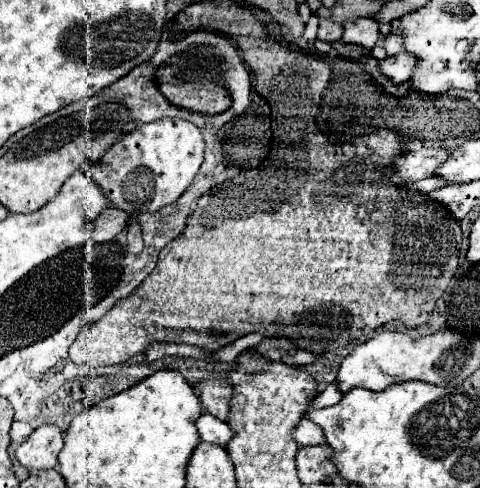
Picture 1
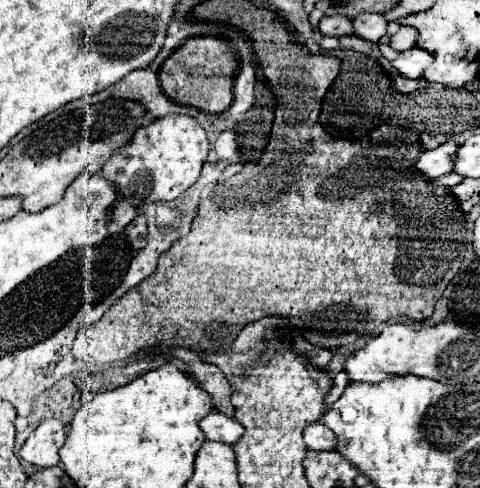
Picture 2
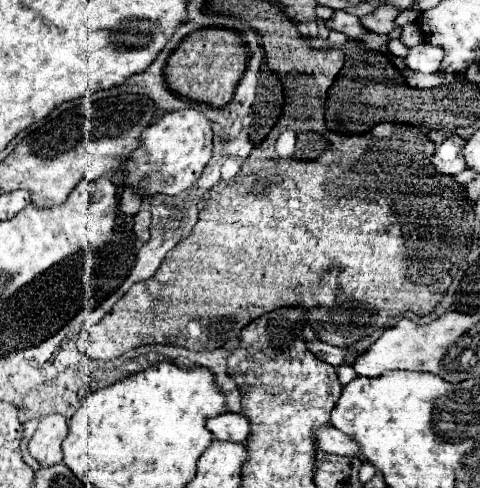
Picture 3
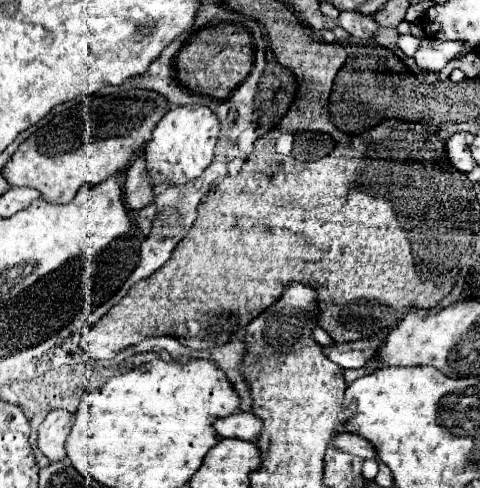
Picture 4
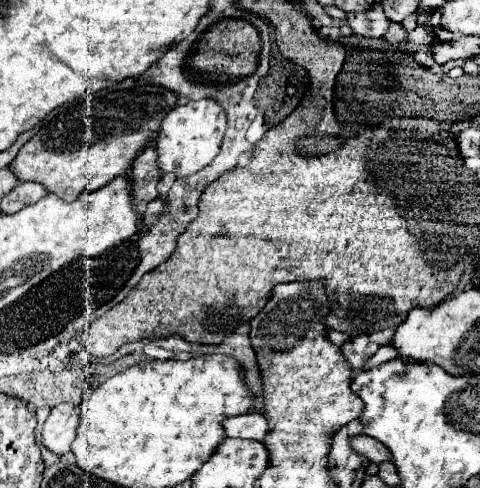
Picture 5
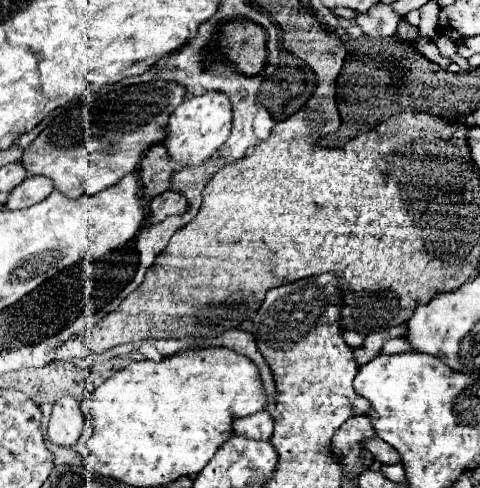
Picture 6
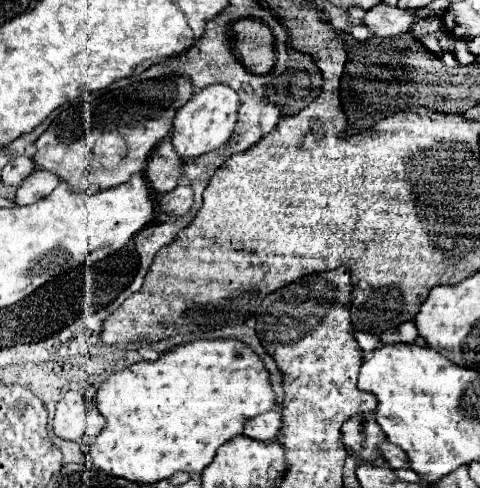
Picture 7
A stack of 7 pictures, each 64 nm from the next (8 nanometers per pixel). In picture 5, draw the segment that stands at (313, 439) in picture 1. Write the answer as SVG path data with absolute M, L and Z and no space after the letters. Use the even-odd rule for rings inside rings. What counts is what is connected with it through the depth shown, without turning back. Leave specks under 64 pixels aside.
M356 434L356 436L350 436L350 446L354 452L366 456L370 462L374 464L380 464L380 462L386 462L390 460L390 454L388 454L388 448L384 448L384 444L380 444L378 440L370 438L370 436L364 436L364 434Z

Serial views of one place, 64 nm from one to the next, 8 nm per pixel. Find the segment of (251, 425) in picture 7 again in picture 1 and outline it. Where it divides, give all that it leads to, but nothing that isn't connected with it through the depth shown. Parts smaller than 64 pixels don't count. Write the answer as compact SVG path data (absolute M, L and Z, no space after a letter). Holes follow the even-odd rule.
M202 412L198 422L196 422L196 430L200 434L200 440L202 442L210 442L210 444L218 444L218 446L226 446L228 440L234 436L232 428L218 420L216 416L208 414L208 412Z

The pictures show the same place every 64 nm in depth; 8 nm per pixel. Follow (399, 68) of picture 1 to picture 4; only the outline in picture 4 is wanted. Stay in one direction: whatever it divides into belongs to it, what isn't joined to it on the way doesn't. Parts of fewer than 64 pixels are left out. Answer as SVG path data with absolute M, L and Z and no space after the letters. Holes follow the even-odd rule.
M422 40L416 54L412 56L424 72L440 72L452 56L464 52L460 42L442 42L442 40Z

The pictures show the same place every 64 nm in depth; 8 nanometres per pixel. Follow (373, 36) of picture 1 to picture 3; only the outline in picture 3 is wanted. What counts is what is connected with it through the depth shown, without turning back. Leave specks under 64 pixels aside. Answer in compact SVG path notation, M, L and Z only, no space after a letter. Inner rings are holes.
M378 6L374 12L366 14L360 18L360 24L364 26L364 30L368 32L376 32L376 34L390 34L394 30L394 20L400 14L400 10L396 6Z

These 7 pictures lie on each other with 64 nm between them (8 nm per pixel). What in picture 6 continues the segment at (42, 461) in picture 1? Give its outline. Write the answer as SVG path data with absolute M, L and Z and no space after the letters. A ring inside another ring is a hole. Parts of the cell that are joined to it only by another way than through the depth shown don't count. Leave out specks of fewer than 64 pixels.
M64 396L52 408L46 438L56 446L74 446L84 428L84 414L80 410L80 400Z

